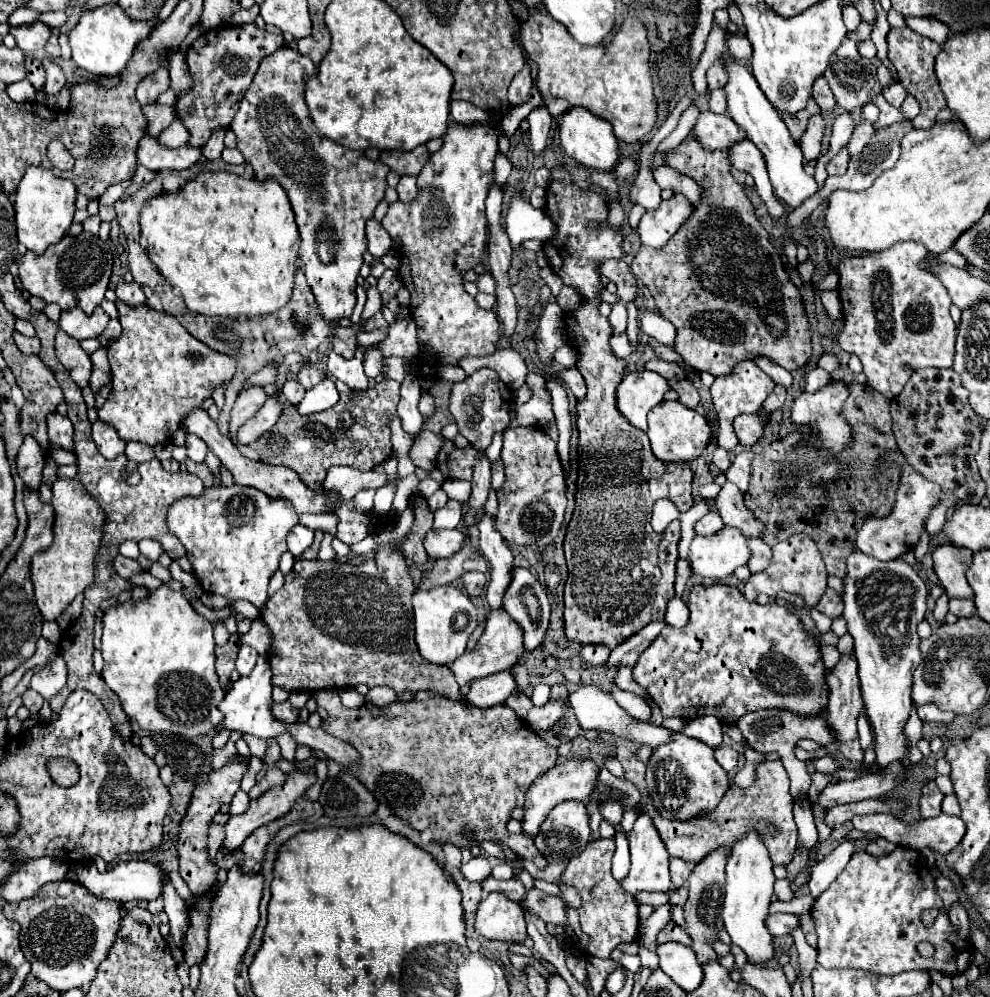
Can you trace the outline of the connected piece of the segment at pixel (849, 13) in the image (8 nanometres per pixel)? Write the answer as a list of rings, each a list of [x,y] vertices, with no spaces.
[[[846,7],[844,9],[844,23],[846,23],[846,27],[848,27],[848,31],[852,31],[852,29],[856,29],[858,25],[860,25],[860,13],[854,9],[854,7]]]

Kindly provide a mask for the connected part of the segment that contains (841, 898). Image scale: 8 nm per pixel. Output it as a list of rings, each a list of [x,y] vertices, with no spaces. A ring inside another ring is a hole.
[[[898,845],[892,853],[884,857],[874,857],[866,851],[854,851],[846,869],[832,881],[832,885],[814,901],[812,905],[812,919],[816,923],[818,933],[818,957],[816,961],[826,969],[862,969],[868,973],[878,975],[896,975],[910,969],[936,969],[944,975],[960,975],[964,973],[972,963],[972,945],[960,943],[956,945],[956,927],[950,923],[942,899],[936,891],[936,883],[930,875],[930,869],[926,865],[926,859],[920,855],[920,851],[908,849],[904,845]],[[936,907],[938,917],[932,927],[924,927],[920,923],[922,909]],[[920,941],[930,941],[936,947],[936,953],[932,959],[924,959],[918,955],[916,945]]]

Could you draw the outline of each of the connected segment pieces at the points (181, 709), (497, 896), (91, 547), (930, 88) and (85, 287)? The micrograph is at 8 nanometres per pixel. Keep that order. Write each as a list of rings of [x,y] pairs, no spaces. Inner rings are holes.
[[[162,585],[160,589],[152,591],[152,597],[146,597],[142,601],[126,601],[126,603],[118,603],[116,607],[108,609],[102,617],[104,623],[104,635],[102,635],[102,655],[104,655],[104,669],[102,669],[102,679],[106,681],[106,685],[120,697],[120,703],[126,711],[126,715],[130,719],[134,719],[142,729],[150,731],[150,733],[178,733],[178,735],[188,735],[188,737],[196,737],[196,735],[214,735],[216,727],[224,721],[224,715],[218,709],[218,703],[224,699],[224,689],[220,685],[220,679],[216,675],[216,643],[212,637],[212,623],[206,621],[202,615],[198,615],[192,605],[186,601],[186,597],[180,591],[172,591],[168,585]]]
[[[488,893],[476,913],[476,931],[488,939],[524,943],[528,937],[524,911],[502,893]]]
[[[56,479],[52,485],[54,519],[54,543],[44,553],[32,557],[32,583],[36,591],[36,603],[44,619],[56,621],[62,611],[94,583],[94,559],[102,541],[102,525],[106,515],[96,499],[84,489],[78,479]]]
[[[892,27],[888,37],[886,37],[886,43],[888,43],[888,57],[890,61],[896,65],[898,69],[898,75],[900,75],[900,83],[906,87],[906,91],[918,101],[920,105],[920,113],[912,119],[912,125],[916,129],[924,129],[924,127],[932,127],[934,121],[936,121],[936,113],[946,107],[946,99],[944,99],[944,93],[938,85],[938,79],[934,75],[934,59],[936,55],[940,53],[940,45],[930,41],[928,37],[922,37],[918,35],[916,31],[908,29],[908,27]]]
[[[82,231],[76,237],[64,237],[60,243],[52,245],[52,249],[48,249],[48,253],[44,255],[34,255],[32,251],[26,251],[18,257],[18,263],[22,287],[30,295],[42,297],[46,303],[60,305],[62,311],[80,307],[84,313],[92,313],[104,299],[112,273],[112,253],[108,243],[88,231]]]

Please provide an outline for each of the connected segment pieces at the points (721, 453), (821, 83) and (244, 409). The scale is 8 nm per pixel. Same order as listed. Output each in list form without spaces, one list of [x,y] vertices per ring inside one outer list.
[[[716,449],[716,451],[714,451],[714,461],[712,461],[712,465],[714,465],[716,469],[720,469],[720,471],[726,471],[726,469],[730,467],[730,453],[726,453],[724,449]]]
[[[818,77],[814,81],[814,101],[818,103],[818,107],[822,111],[832,111],[836,107],[836,101],[834,101],[834,95],[828,87],[828,81],[824,77]]]
[[[248,387],[240,393],[240,397],[236,399],[236,405],[232,409],[232,419],[230,419],[230,435],[232,435],[234,443],[236,443],[238,427],[244,425],[244,421],[248,421],[250,417],[254,417],[256,409],[260,409],[266,399],[268,399],[268,395],[262,387]]]

